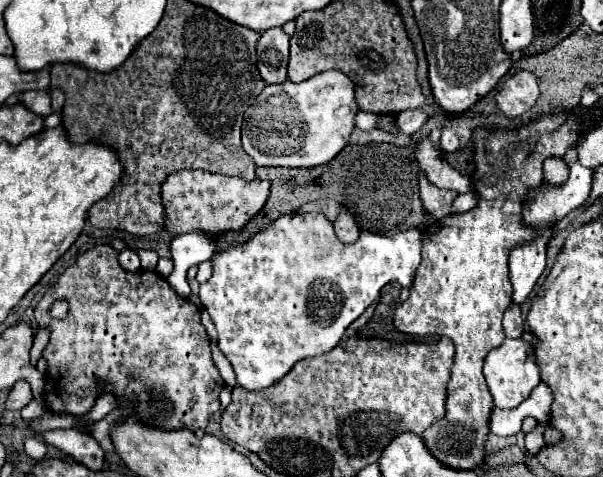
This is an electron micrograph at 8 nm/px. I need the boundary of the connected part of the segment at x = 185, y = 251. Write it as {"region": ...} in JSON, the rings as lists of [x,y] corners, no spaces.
{"region":[[[176,235],[170,241],[170,255],[174,261],[174,271],[168,283],[180,291],[180,295],[190,297],[190,285],[186,281],[186,271],[190,265],[198,265],[204,259],[212,259],[216,249],[214,239],[204,239],[204,235]]]}

